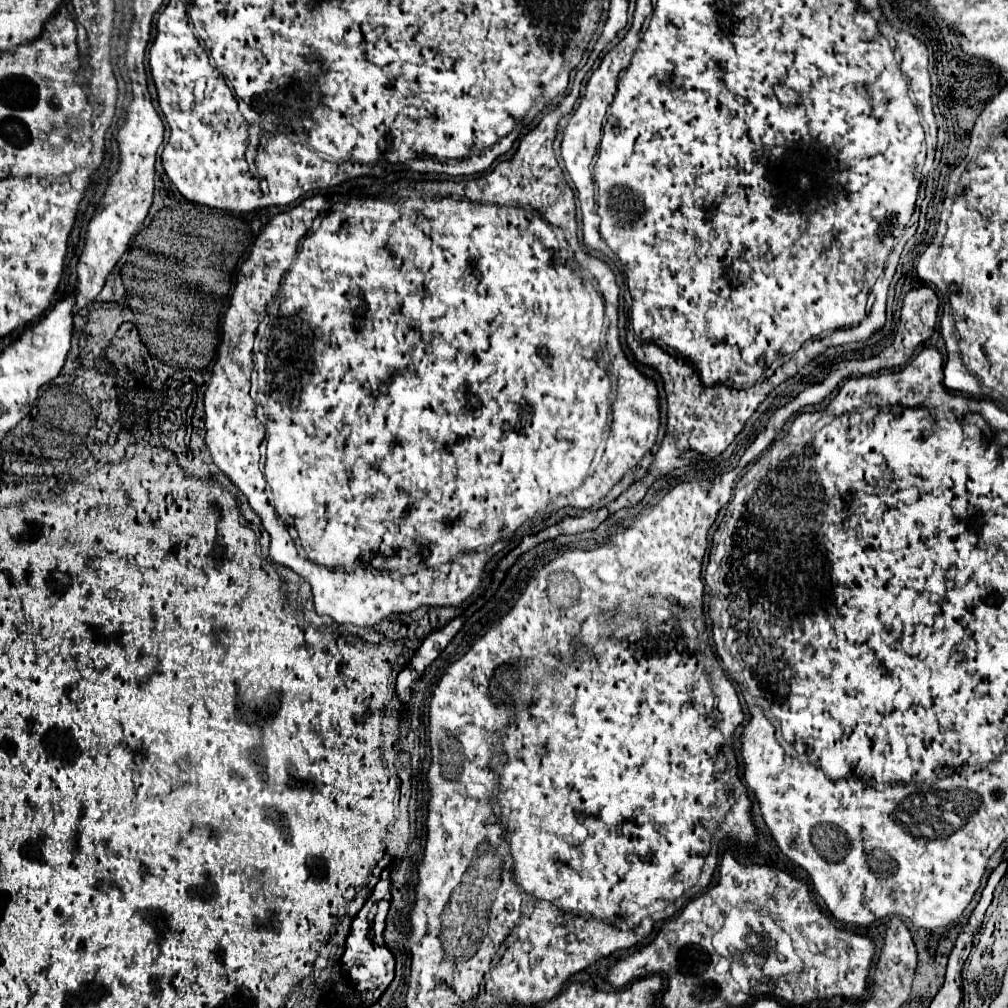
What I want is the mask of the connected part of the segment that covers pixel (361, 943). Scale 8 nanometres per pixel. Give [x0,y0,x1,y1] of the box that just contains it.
[341,868,395,1004]

